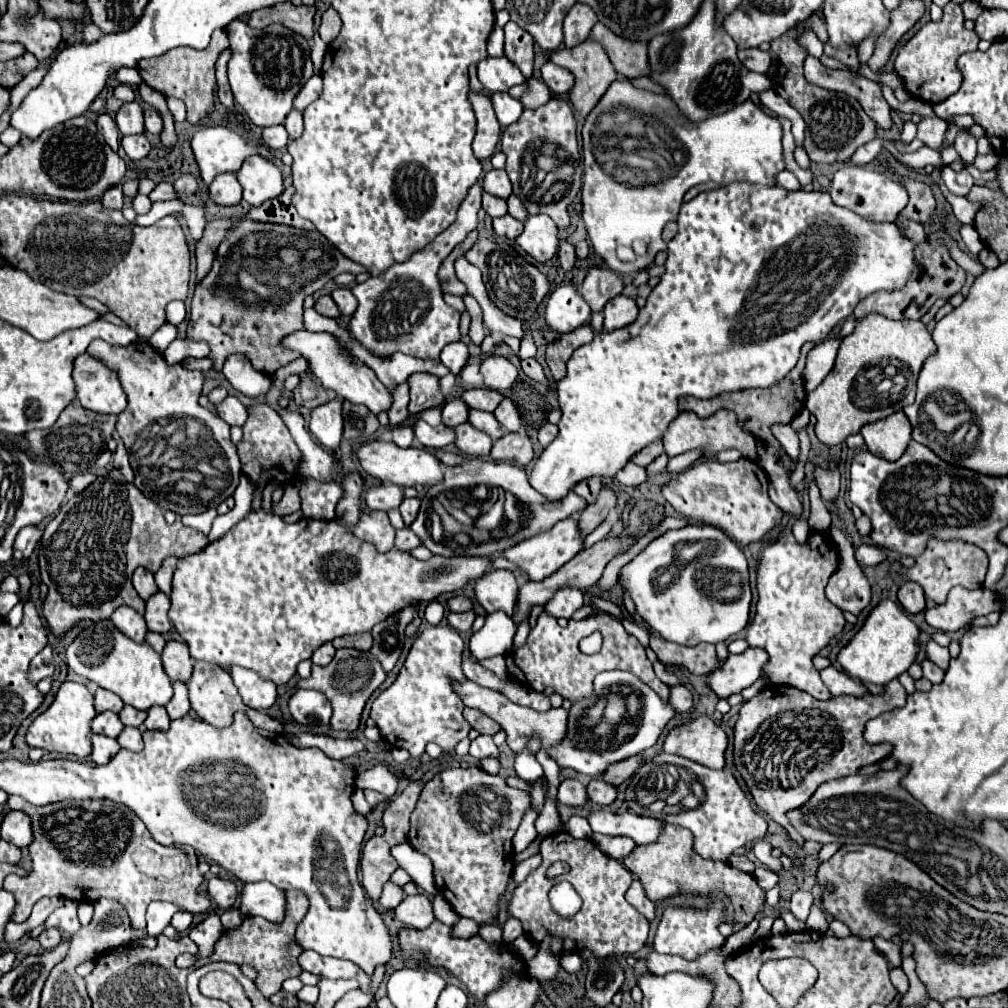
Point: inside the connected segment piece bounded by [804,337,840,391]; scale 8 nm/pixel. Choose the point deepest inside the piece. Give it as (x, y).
(820, 361)

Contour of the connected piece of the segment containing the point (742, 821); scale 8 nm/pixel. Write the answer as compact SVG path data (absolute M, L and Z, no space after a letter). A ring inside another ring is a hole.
M660 753L655 757L654 761L664 761L664 764L670 763L686 768L692 775L698 777L698 781L702 781L702 785L706 789L706 803L702 803L698 809L666 815L666 822L686 827L692 831L694 851L698 855L702 855L704 859L714 859L714 861L728 861L728 857L738 847L742 847L750 841L758 841L766 835L766 831L768 831L766 815L762 811L758 813L758 809L754 811L752 801L746 797L746 793L742 791L742 787L738 785L738 781L734 779L734 775L728 769L714 771L714 769L702 767L689 759L667 753Z

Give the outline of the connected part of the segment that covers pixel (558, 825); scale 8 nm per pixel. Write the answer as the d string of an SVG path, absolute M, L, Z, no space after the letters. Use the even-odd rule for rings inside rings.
M550 785L548 787L548 799L544 801L544 807L536 819L536 831L538 835L546 837L546 835L552 835L552 833L558 833L564 829L562 821L560 821L560 815L556 811L556 791L558 791L558 785Z

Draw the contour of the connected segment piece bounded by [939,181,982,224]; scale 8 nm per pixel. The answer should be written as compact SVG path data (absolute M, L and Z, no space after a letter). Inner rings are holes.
M939 181L939 187L946 200L950 203L955 217L962 224L972 224L982 204L979 202L970 202L964 196L957 196L949 192L943 181Z

